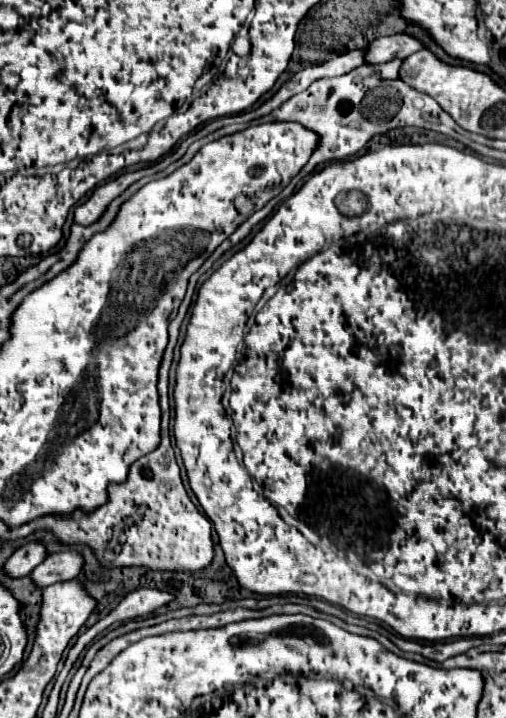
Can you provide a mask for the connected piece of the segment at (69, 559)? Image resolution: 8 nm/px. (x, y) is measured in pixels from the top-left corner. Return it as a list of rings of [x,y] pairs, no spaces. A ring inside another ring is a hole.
[[[65,550],[53,556],[47,556],[33,572],[31,580],[37,588],[47,588],[57,582],[67,582],[77,578],[79,570],[83,566],[83,558],[77,552]]]

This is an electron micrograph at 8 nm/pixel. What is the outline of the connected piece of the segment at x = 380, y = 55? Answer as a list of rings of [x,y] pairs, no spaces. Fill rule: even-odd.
[[[393,34],[393,36],[375,38],[365,48],[367,50],[365,64],[385,64],[391,60],[403,60],[421,48],[423,48],[423,44],[407,34]]]

